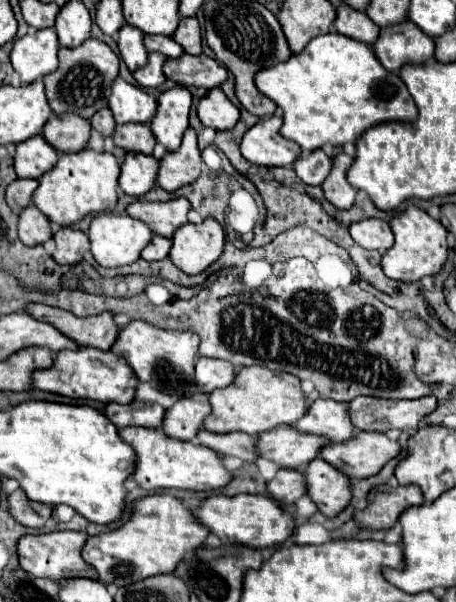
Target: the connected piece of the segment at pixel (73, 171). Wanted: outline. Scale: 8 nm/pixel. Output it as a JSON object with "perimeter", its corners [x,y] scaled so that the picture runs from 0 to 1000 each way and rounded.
{"perimeter":[[[184,248],[175,254],[149,254],[127,264],[118,281],[88,294],[88,311],[79,314],[70,337],[132,377],[154,377],[180,367],[189,357],[241,354],[259,337],[259,294],[263,271],[246,254],[211,254]]]}

